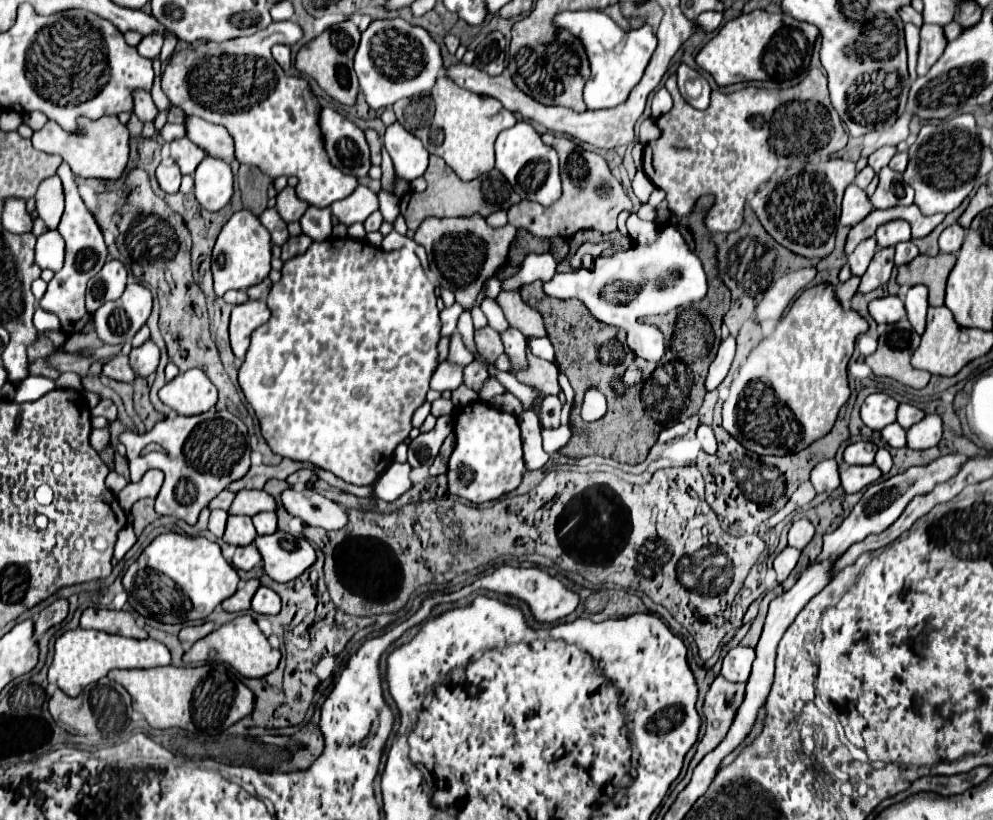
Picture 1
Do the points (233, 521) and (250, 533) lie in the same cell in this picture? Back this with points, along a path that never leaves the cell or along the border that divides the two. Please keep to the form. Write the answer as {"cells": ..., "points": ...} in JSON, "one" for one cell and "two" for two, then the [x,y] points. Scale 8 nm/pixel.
{"cells":"one","points":[[242,530]]}

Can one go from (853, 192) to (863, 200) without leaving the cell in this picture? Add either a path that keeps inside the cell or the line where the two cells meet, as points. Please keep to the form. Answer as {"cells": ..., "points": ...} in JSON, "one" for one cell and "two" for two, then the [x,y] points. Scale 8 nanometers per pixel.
{"cells":"one","points":[[858,196]]}

